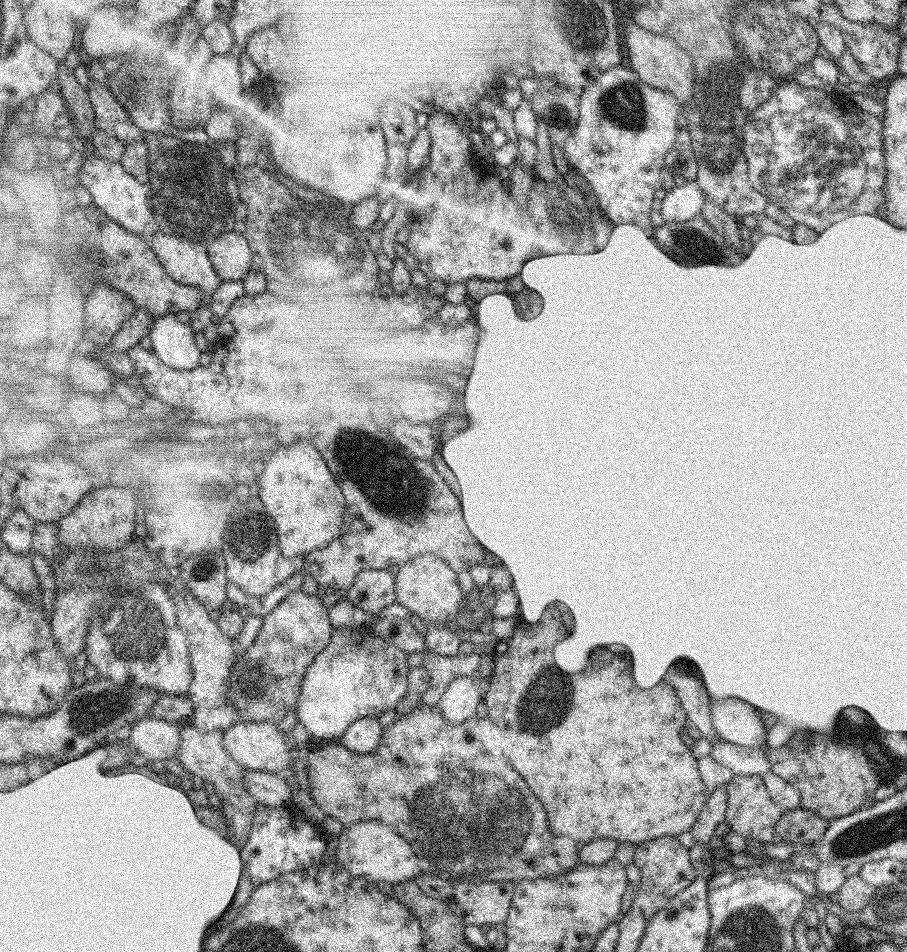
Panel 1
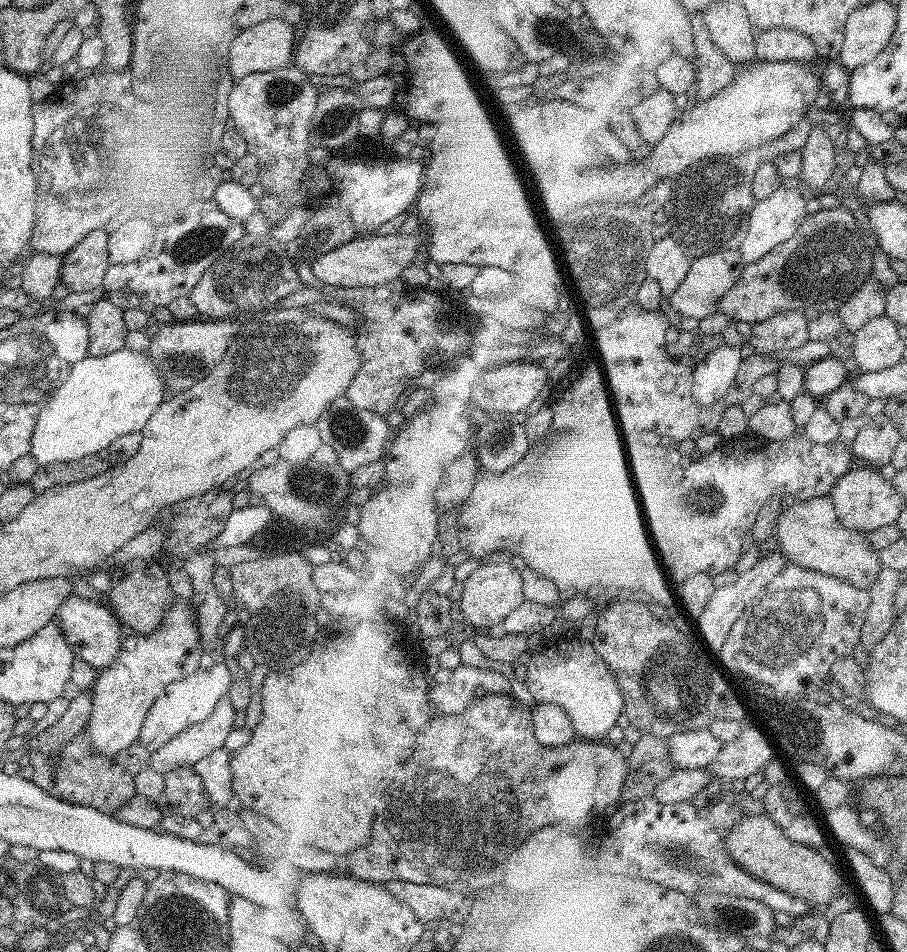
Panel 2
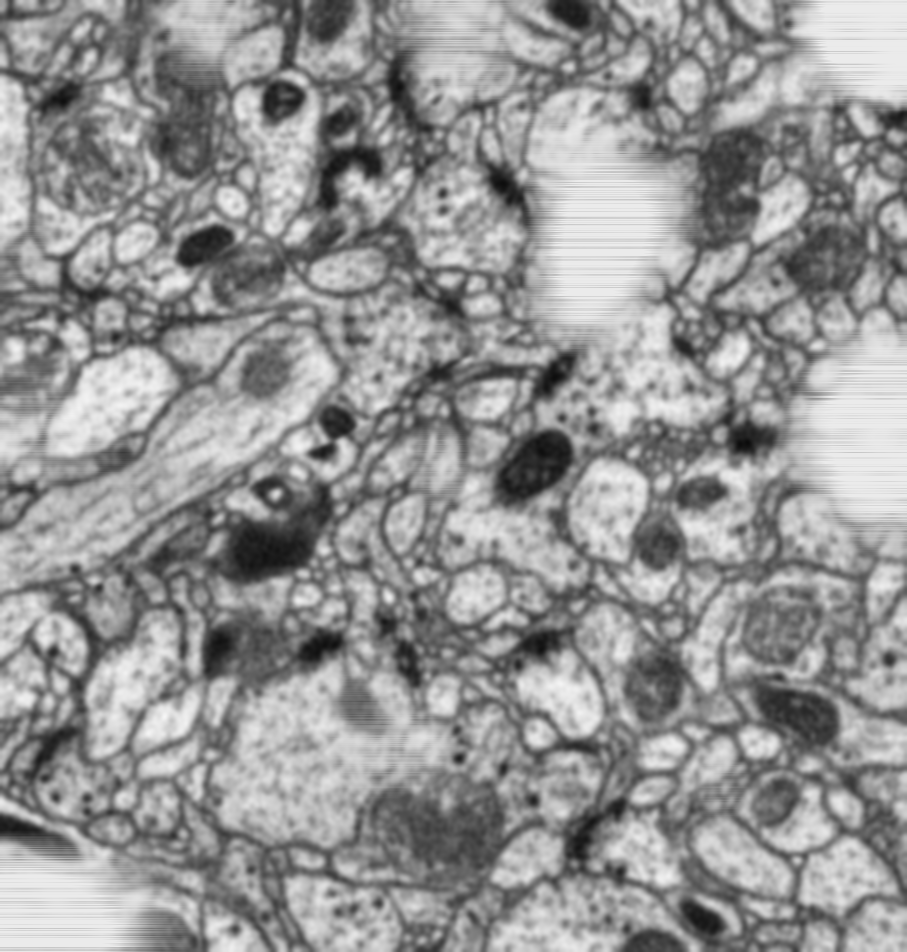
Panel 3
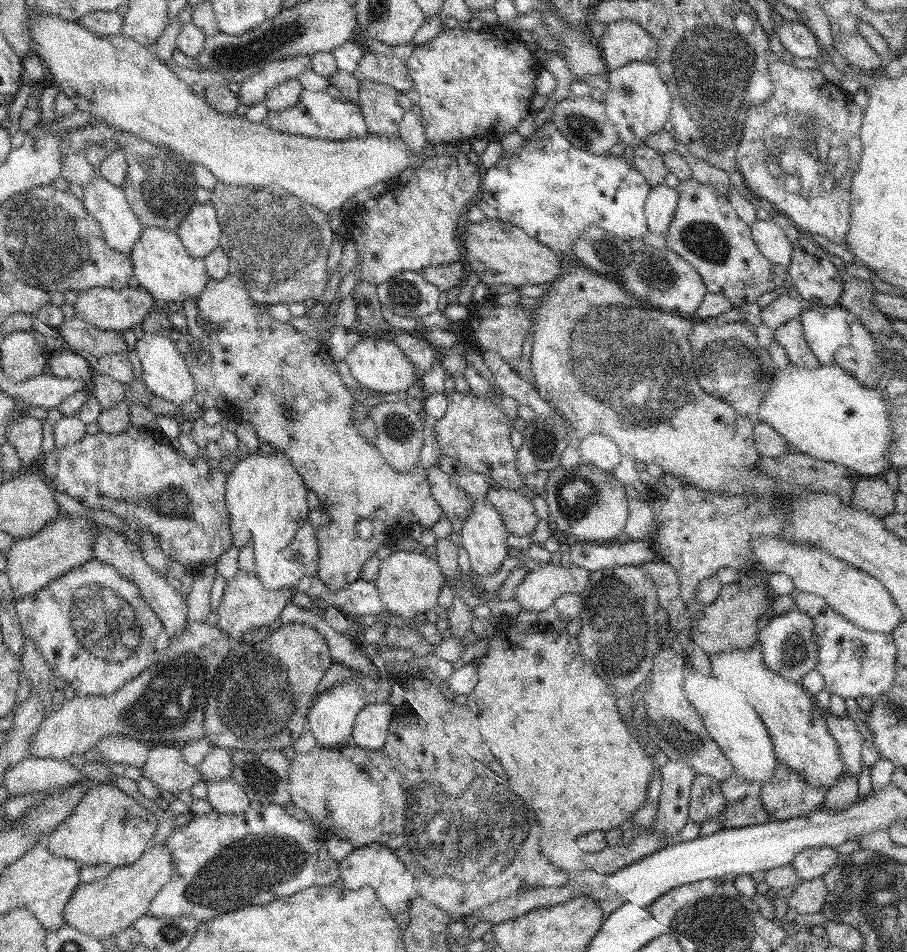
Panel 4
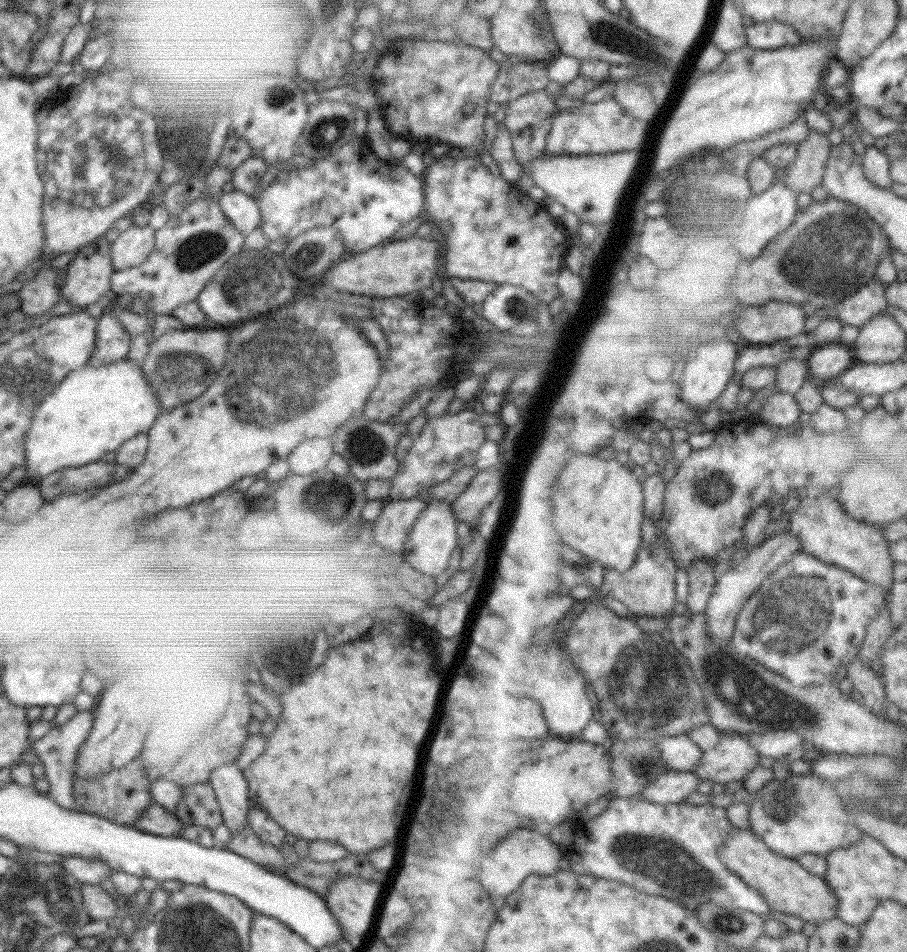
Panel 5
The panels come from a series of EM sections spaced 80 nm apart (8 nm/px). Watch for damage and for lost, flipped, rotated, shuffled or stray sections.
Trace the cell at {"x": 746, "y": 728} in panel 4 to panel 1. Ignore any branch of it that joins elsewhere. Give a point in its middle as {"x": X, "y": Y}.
{"x": 736, "y": 721}

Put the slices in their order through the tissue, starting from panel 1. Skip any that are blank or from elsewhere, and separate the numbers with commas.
1, 3, 2, 5, 4

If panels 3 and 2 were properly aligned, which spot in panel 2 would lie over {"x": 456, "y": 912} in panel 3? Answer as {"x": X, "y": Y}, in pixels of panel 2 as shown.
{"x": 470, "y": 909}

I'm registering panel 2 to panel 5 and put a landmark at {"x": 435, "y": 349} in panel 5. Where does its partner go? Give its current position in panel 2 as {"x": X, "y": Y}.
{"x": 423, "y": 335}

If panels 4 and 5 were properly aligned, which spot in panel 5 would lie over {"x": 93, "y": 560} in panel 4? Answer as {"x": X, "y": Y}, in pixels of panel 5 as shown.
{"x": 810, "y": 551}

